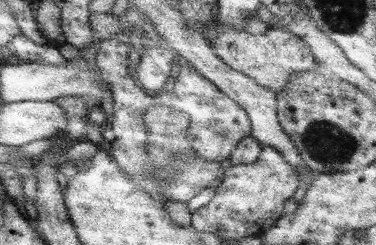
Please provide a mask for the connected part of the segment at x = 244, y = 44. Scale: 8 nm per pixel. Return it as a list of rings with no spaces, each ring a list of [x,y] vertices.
[[[213,22],[204,35],[226,66],[248,76],[262,87],[270,88],[274,93],[282,91],[293,74],[310,71],[317,65],[310,46],[288,30],[270,27],[265,32],[252,35],[244,30],[222,31]]]

